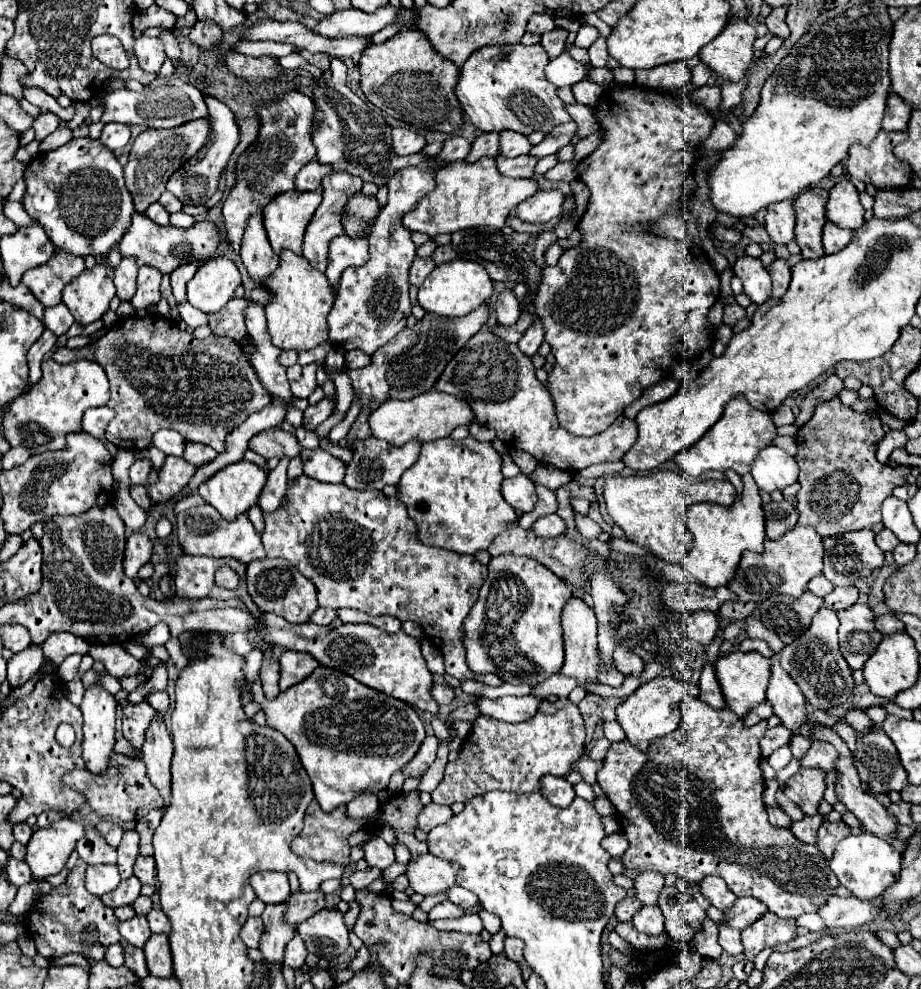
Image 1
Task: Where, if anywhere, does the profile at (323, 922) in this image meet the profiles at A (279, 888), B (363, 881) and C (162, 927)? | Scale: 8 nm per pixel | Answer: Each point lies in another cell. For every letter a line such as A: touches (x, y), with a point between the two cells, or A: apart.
A: apart
B: apart
C: apart

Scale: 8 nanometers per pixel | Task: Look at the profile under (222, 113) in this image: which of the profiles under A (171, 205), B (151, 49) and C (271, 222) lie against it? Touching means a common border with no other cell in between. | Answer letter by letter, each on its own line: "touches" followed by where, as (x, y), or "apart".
A: touches (175, 196)
B: apart
C: apart

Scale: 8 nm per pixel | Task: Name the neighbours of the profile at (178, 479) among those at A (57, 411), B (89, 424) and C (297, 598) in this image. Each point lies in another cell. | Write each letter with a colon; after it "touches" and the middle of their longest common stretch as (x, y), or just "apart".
A: apart
B: apart
C: apart

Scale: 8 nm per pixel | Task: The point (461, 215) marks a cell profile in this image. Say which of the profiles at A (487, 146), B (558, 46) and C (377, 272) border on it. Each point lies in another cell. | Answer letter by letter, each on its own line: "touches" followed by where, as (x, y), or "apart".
A: touches (478, 159)
B: apart
C: touches (426, 194)

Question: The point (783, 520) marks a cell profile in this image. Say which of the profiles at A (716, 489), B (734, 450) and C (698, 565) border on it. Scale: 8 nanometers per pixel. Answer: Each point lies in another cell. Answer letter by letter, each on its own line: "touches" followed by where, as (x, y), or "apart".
A: apart
B: apart
C: touches (765, 521)

